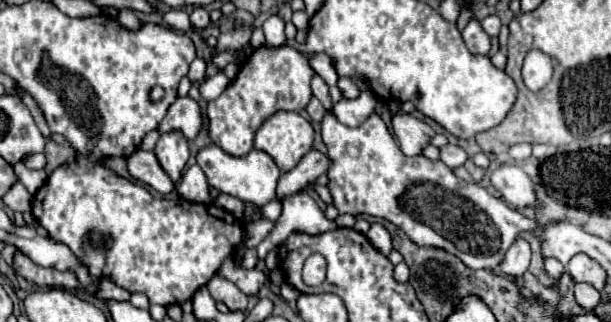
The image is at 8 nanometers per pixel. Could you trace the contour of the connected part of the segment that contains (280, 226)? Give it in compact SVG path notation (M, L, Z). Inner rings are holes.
M296 193L284 199L282 215L276 221L274 231L258 245L258 257L266 259L266 255L284 241L292 231L304 231L310 235L324 233L336 229L336 221L326 219L324 211L316 205L316 201L308 193Z

